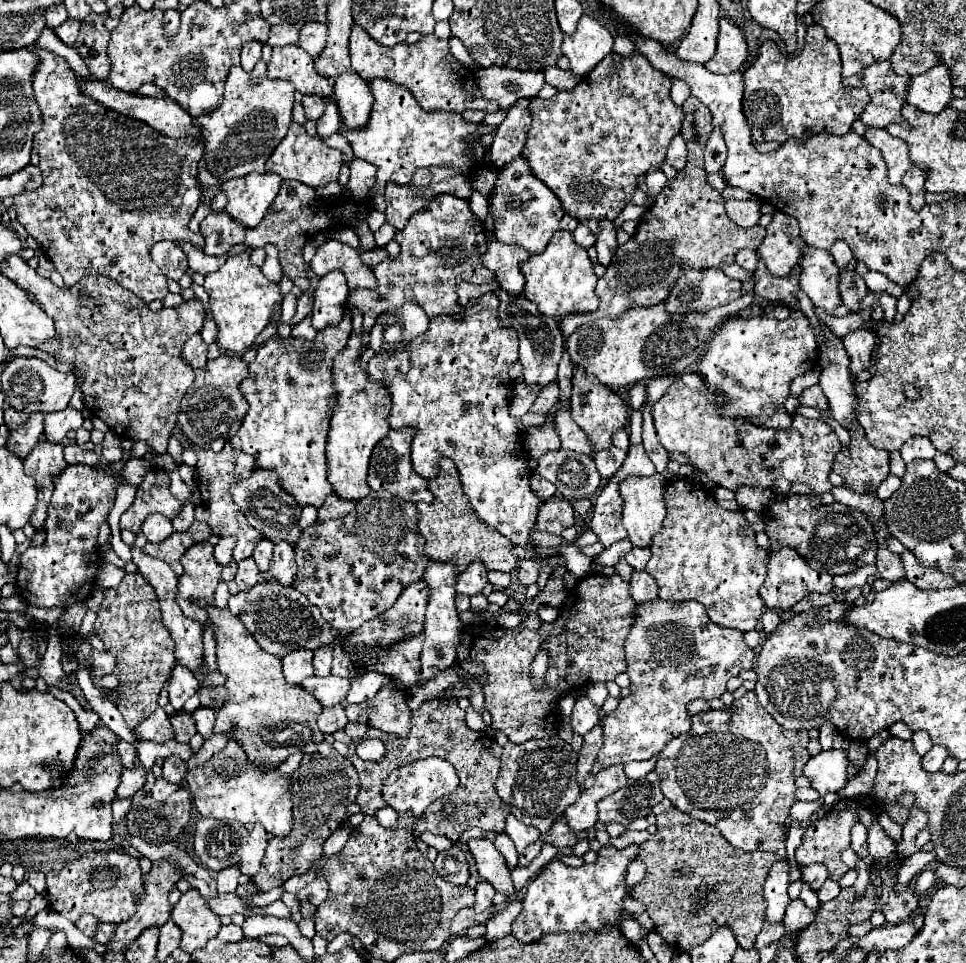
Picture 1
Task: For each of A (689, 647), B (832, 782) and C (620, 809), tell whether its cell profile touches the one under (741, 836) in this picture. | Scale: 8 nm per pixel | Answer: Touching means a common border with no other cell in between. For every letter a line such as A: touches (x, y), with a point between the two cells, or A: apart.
A: touches (678, 735)
B: touches (805, 764)
C: touches (659, 783)

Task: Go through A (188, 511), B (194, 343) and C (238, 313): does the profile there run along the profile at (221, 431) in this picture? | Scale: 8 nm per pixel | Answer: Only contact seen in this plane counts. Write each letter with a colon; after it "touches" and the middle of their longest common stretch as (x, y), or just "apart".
A: apart
B: touches (202, 368)
C: touches (232, 353)

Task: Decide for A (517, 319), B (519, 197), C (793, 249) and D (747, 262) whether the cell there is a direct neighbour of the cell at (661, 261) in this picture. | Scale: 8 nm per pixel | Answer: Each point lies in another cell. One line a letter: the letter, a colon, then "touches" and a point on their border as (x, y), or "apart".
A: touches (560, 329)
B: apart
C: touches (762, 239)
D: touches (742, 249)

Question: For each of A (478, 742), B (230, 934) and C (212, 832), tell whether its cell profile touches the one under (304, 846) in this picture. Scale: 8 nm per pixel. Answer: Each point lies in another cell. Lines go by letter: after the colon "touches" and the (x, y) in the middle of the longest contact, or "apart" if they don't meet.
A: touches (358, 776)
B: apart
C: touches (262, 859)

